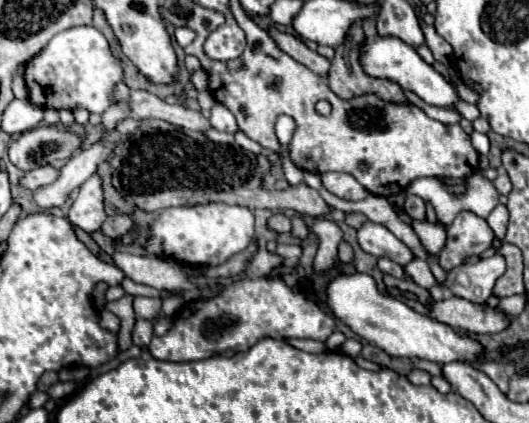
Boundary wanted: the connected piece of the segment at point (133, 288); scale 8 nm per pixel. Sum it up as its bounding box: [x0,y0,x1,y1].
[122,279,170,297]

